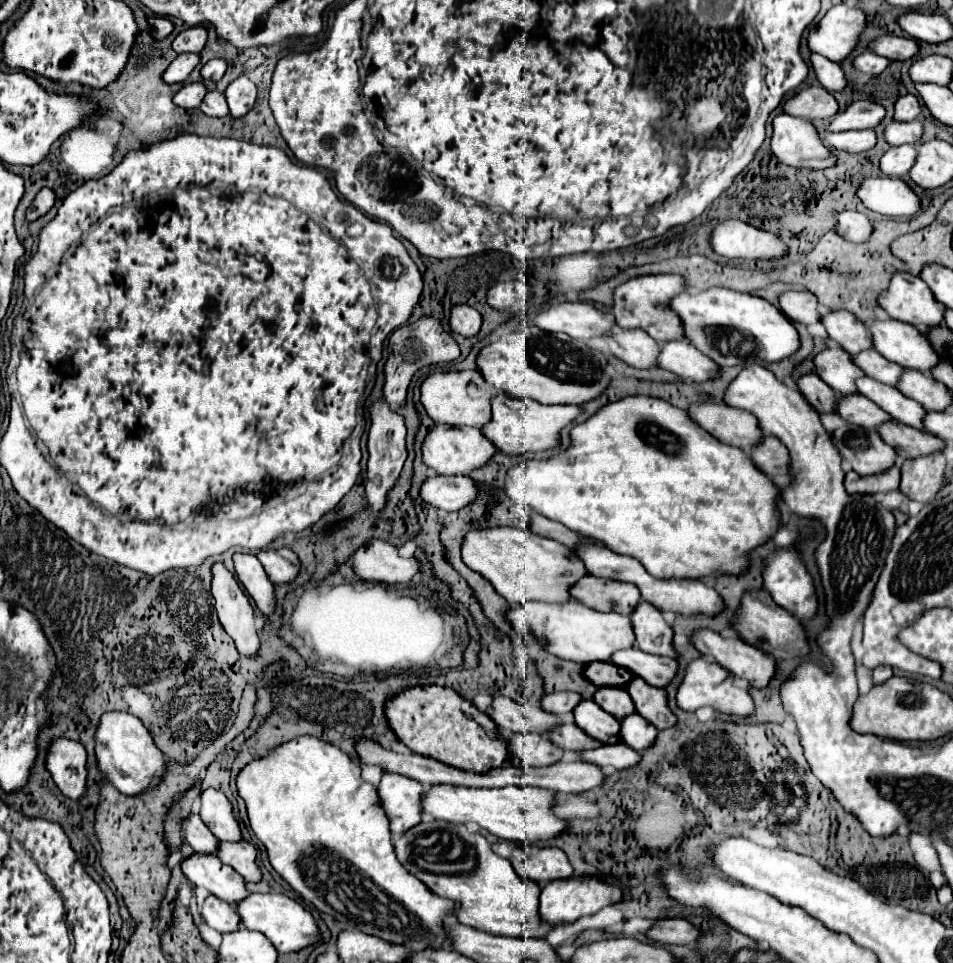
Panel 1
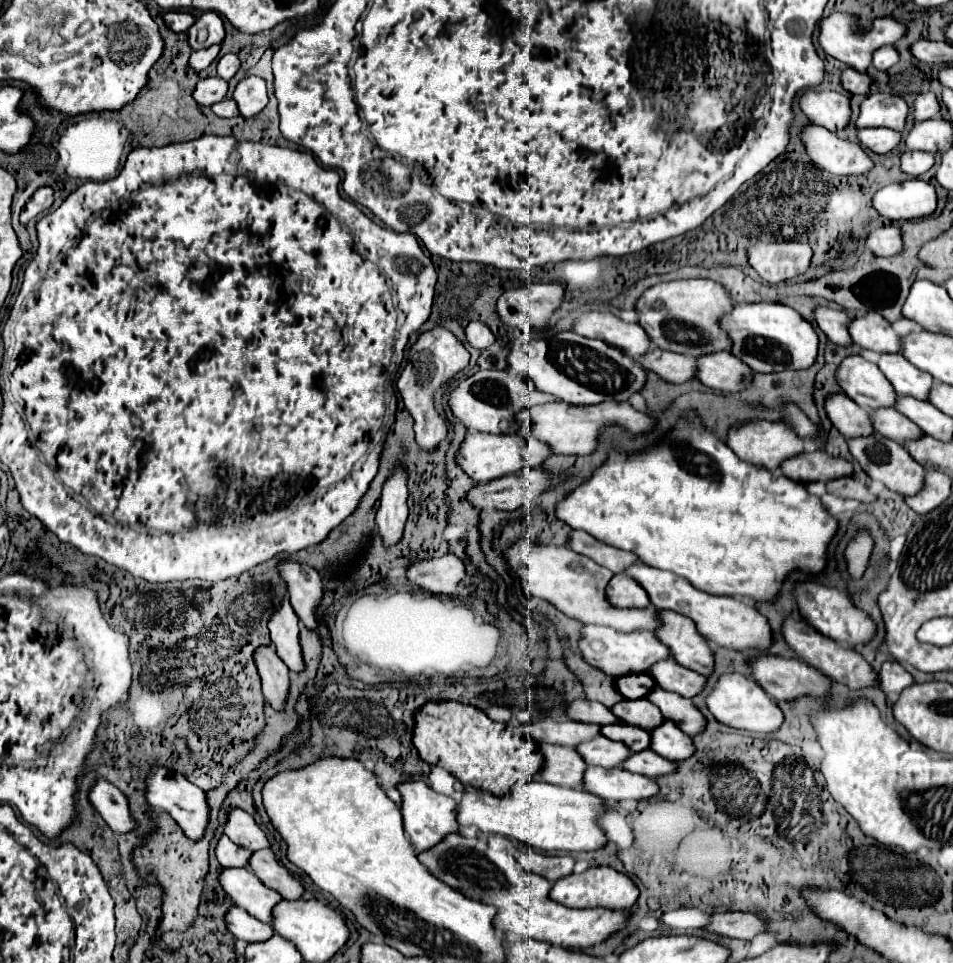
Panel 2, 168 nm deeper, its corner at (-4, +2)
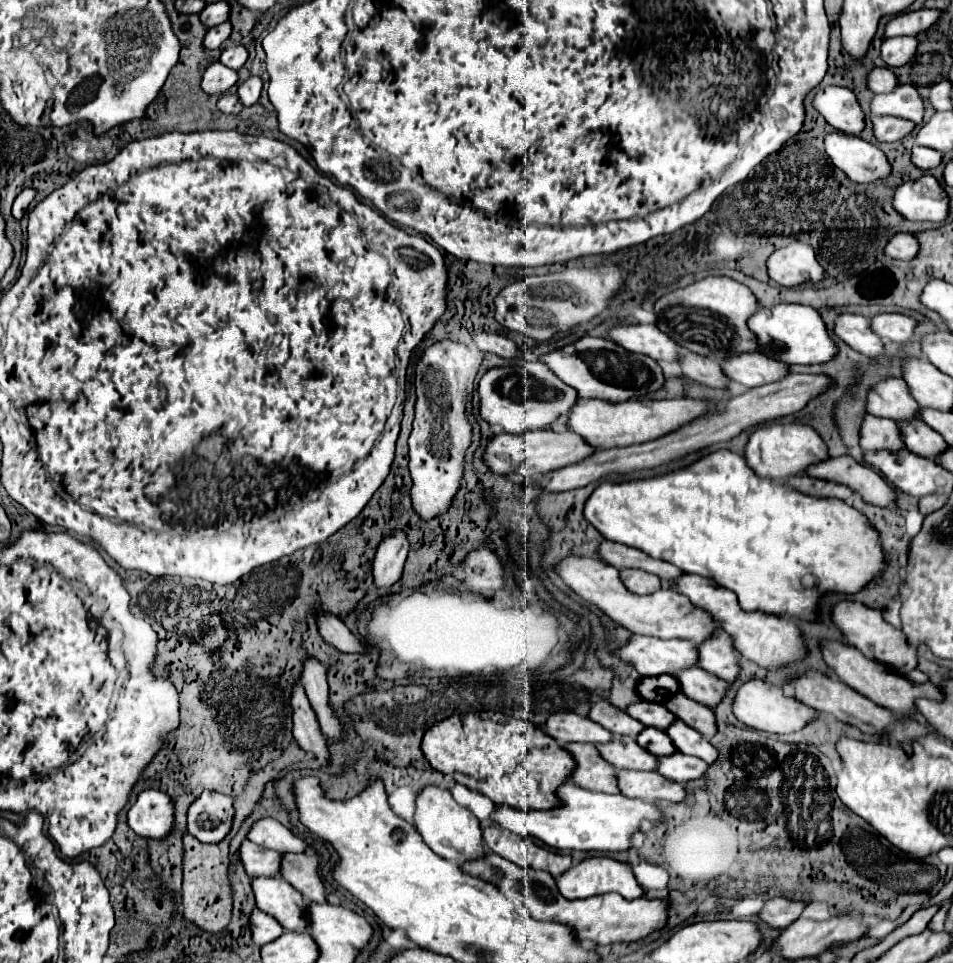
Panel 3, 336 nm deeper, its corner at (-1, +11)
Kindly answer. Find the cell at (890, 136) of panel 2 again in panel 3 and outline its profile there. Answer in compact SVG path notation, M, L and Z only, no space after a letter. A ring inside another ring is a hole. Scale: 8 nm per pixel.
M875 116L873 128L875 128L875 138L879 142L897 142L909 136L915 130L915 124L899 116Z

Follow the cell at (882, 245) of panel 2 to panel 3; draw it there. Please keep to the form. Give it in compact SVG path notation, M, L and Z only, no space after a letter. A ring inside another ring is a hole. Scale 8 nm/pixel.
M897 234L893 236L893 240L885 246L885 254L895 258L895 260L903 260L909 262L917 256L919 252L919 240L911 234Z

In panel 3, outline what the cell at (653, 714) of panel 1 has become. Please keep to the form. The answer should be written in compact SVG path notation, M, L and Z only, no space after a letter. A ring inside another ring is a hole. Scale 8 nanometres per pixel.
M677 692L677 696L669 698L665 702L665 706L671 712L675 712L677 718L683 720L687 726L701 732L701 736L711 738L711 736L717 734L717 720L715 720L713 710L697 704L695 700L689 700L683 692Z

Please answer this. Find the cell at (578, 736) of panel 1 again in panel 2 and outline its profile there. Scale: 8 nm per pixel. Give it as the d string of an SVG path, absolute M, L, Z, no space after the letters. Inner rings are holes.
M596 735L588 741L582 741L576 745L576 751L584 757L588 765L600 765L600 767L620 767L620 761L628 757L630 749L620 743L612 741L604 735Z

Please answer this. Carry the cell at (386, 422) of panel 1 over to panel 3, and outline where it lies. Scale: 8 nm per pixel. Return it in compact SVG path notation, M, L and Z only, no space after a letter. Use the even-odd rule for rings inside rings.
M393 532L379 544L375 562L373 562L373 576L377 590L391 588L395 582L401 580L403 566L407 560L409 542L405 532Z

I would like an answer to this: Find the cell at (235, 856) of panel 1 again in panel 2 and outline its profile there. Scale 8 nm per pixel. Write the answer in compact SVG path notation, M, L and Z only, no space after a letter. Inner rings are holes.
M258 849L252 853L246 865L266 887L280 893L284 899L298 899L302 895L300 883L276 861L270 849Z

